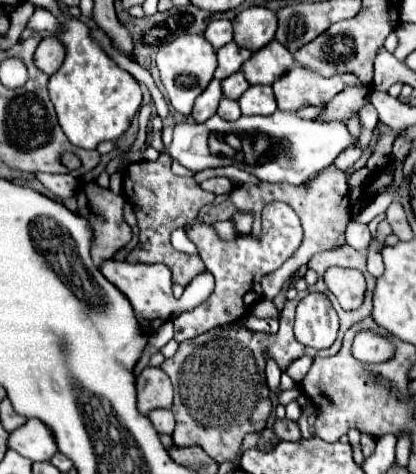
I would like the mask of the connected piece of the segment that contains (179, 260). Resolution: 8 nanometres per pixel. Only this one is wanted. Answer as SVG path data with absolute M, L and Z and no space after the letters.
M162 153L158 161L130 163L124 171L124 197L136 207L137 225L140 230L139 243L128 253L128 263L164 263L172 271L172 283L188 285L196 273L204 271L202 259L198 255L186 255L172 247L170 233L174 229L184 229L196 221L198 211L214 201L212 193L206 193L192 177L178 177L170 171L172 159Z

